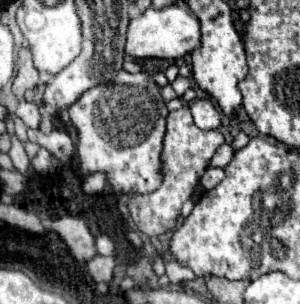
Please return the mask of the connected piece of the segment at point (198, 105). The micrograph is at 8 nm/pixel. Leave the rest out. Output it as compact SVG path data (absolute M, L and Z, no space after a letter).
M194 100L188 104L194 124L200 130L218 130L220 128L220 110L210 100Z

